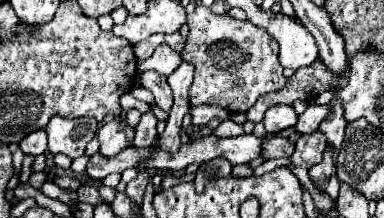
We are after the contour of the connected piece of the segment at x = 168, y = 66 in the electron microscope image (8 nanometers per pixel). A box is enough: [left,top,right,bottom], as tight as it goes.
[137,44,181,76]

